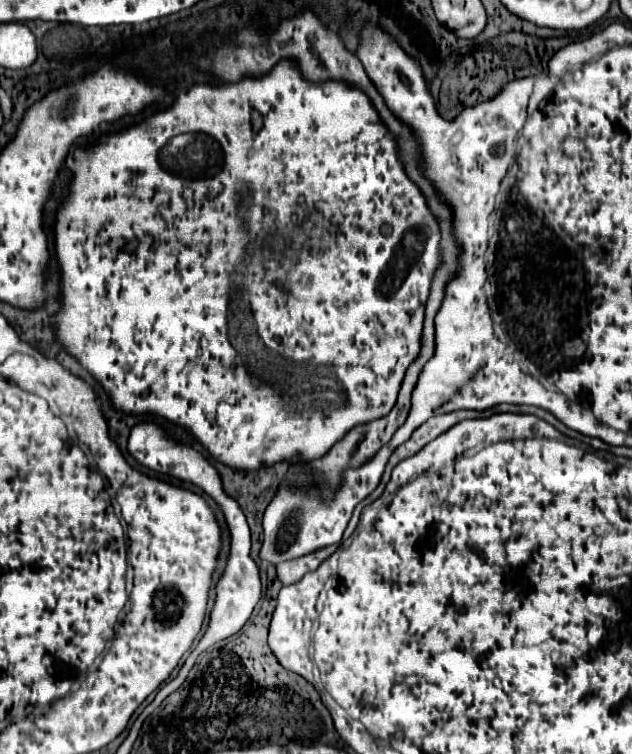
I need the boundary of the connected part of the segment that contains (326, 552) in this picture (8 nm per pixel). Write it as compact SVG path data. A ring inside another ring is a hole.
M330 545L326 549L318 549L314 553L308 553L308 557L300 557L298 561L288 561L276 567L278 571L278 579L282 585L292 585L298 583L306 573L314 571L326 557L330 557L336 551L338 545Z

